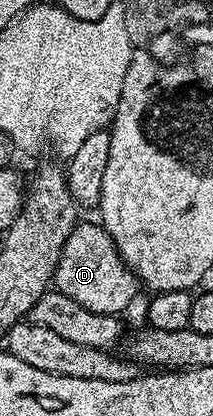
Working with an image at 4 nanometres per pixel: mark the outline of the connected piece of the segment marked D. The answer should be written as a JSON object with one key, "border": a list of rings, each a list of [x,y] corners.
{"border":[[[80,221],[72,229],[68,241],[64,241],[64,249],[58,258],[52,283],[57,291],[64,293],[64,297],[72,297],[72,301],[84,305],[84,309],[92,309],[92,313],[105,315],[121,316],[122,311],[129,309],[130,302],[140,292],[138,278],[122,259],[114,238],[98,221]]]}

